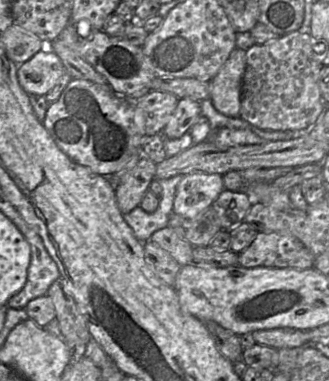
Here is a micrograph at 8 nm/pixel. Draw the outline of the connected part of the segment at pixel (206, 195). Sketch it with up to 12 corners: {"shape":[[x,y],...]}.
{"shape":[[221,174],[183,175],[173,213],[194,218],[224,189]]}

